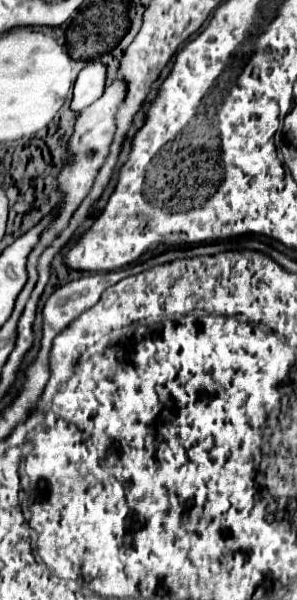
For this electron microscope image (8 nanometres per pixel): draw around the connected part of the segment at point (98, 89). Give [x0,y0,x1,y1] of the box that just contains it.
[71,62,107,112]

